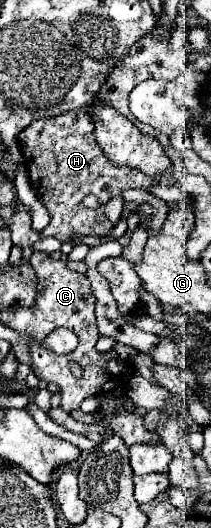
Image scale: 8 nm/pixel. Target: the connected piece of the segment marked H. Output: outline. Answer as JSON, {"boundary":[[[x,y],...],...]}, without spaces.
{"boundary":[[[88,109],[68,111],[50,119],[36,119],[30,127],[18,133],[22,143],[24,163],[30,173],[30,181],[50,211],[50,225],[42,231],[42,237],[56,237],[58,241],[70,241],[84,235],[106,235],[106,223],[112,223],[100,209],[112,197],[122,197],[126,189],[148,189],[154,185],[142,171],[114,167],[98,147],[94,135],[94,123]]]}

